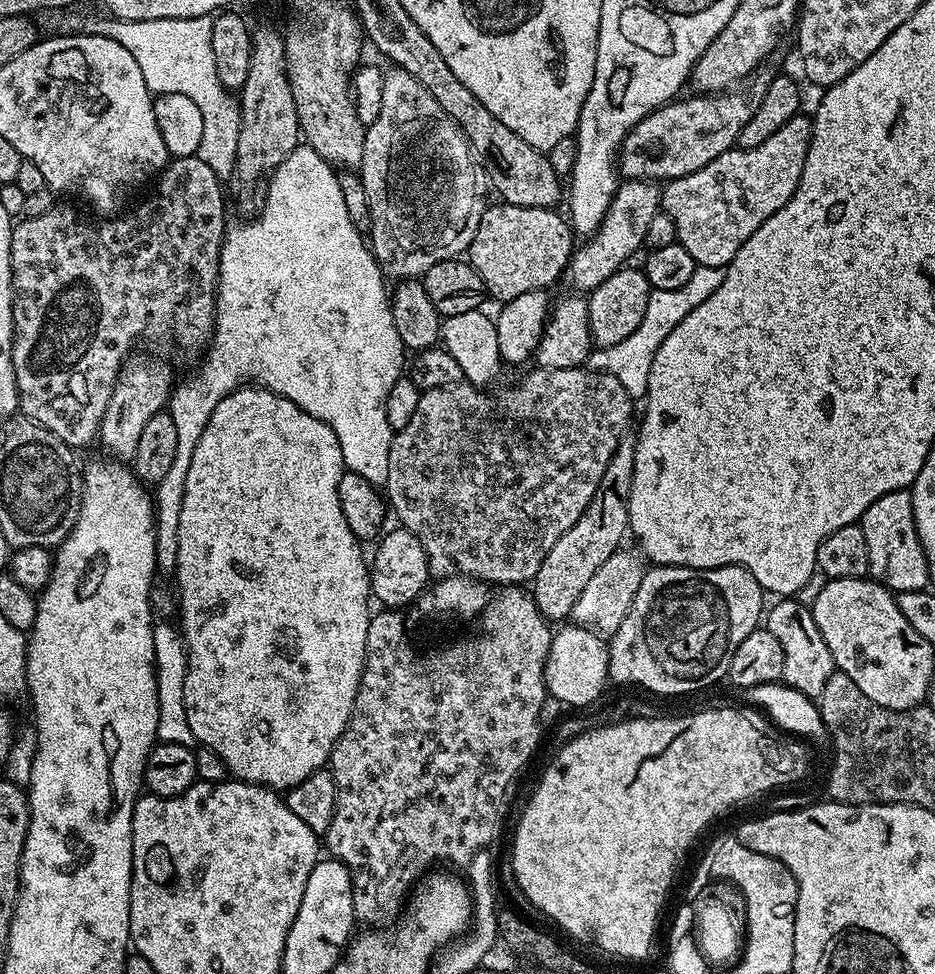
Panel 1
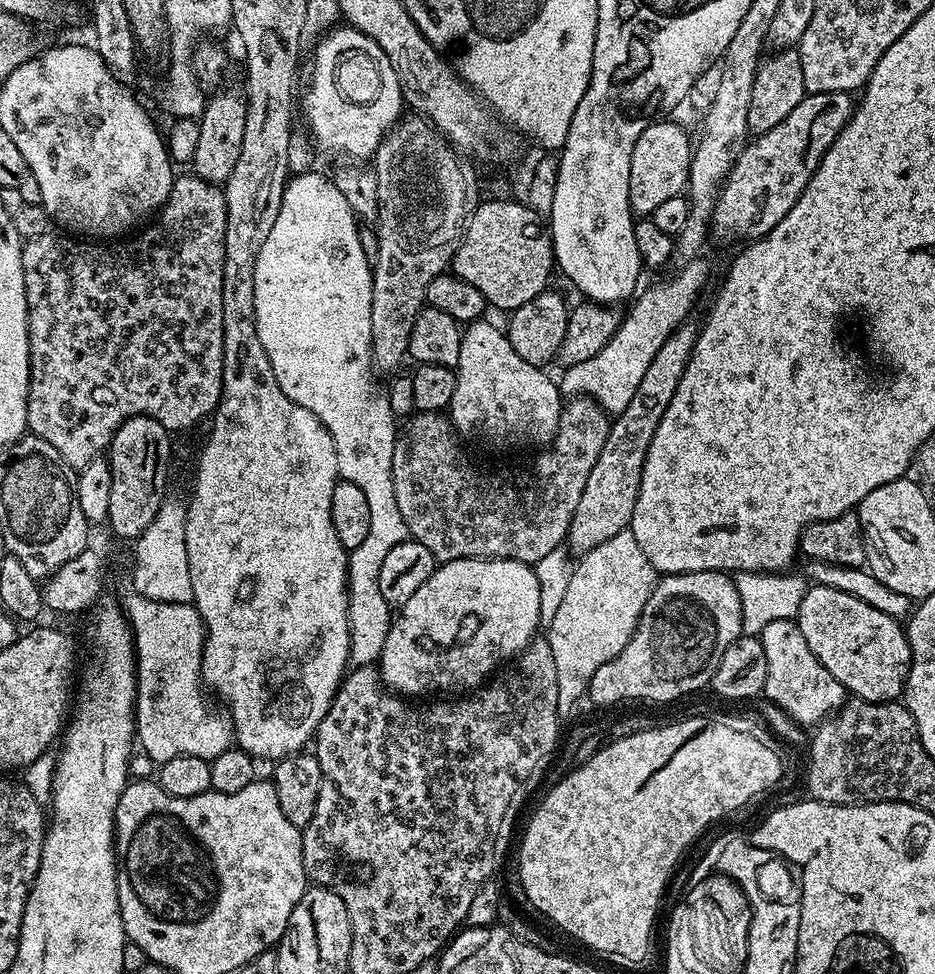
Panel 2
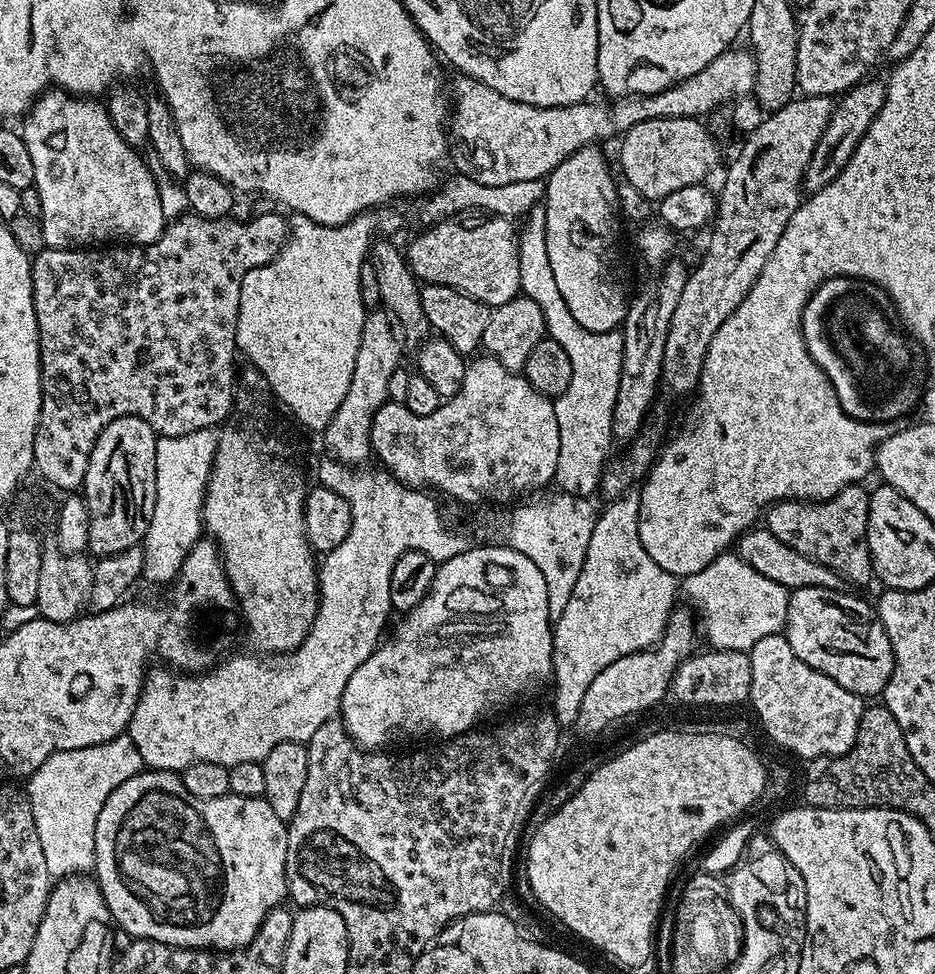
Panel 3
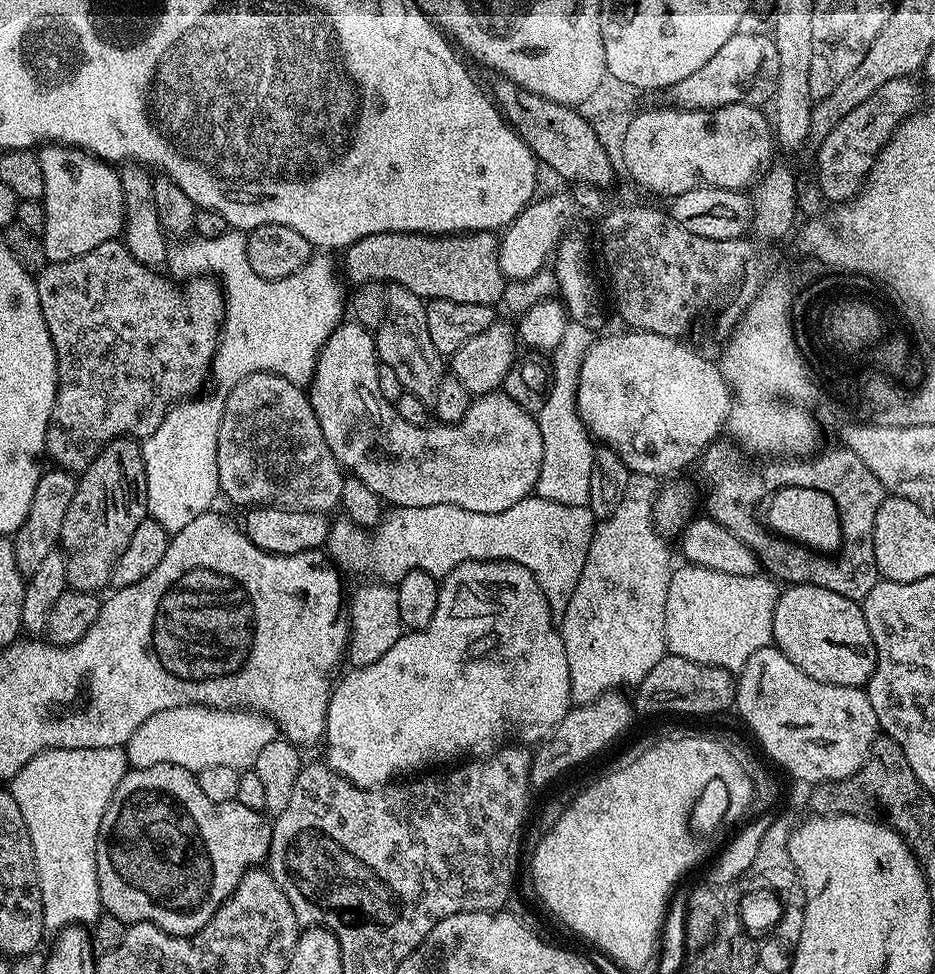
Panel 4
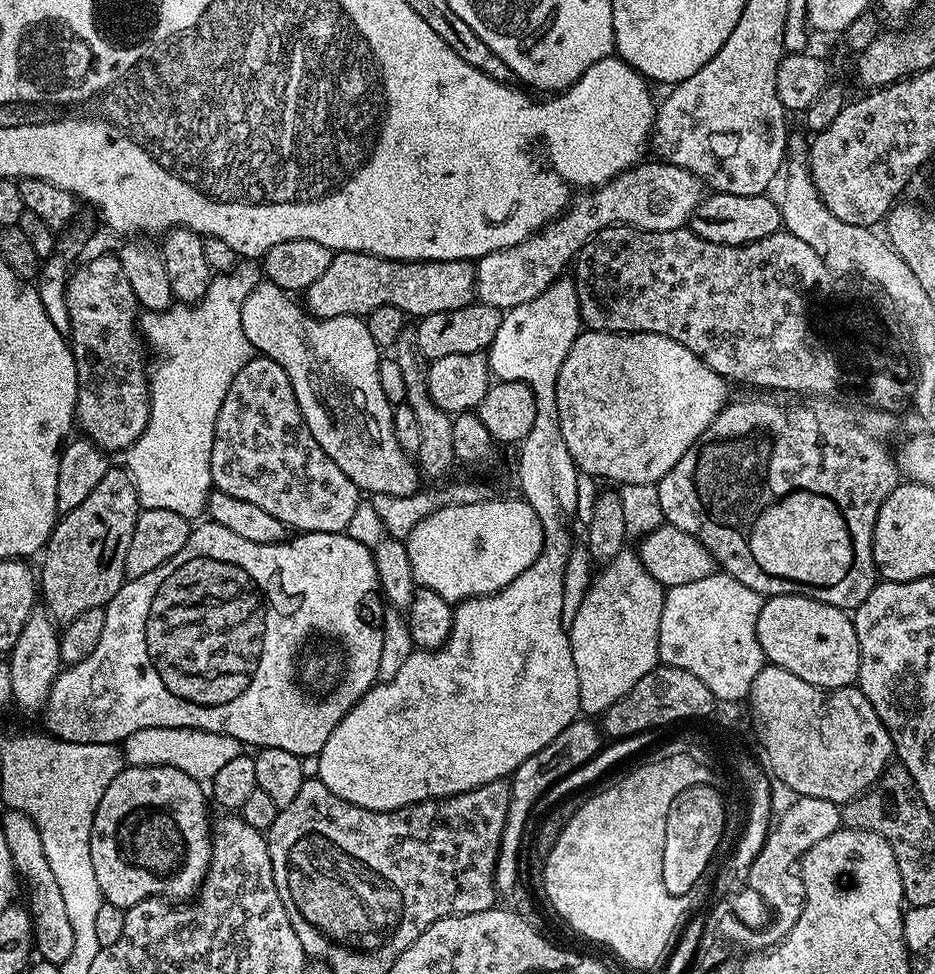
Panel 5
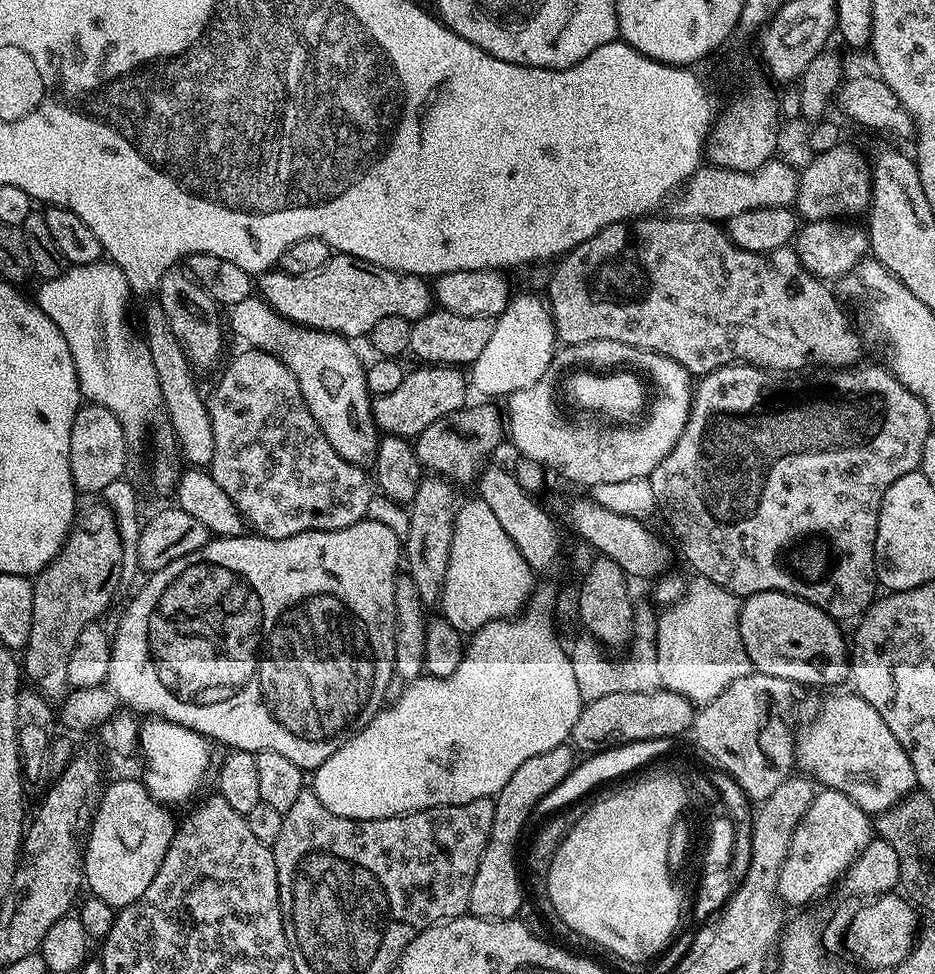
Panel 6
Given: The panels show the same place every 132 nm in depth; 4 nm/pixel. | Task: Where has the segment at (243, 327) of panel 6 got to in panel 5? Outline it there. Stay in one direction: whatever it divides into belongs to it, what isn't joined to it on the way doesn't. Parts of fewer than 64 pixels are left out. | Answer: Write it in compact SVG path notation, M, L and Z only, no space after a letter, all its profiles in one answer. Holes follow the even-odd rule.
M267 278L261 279L251 290L240 307L242 330L253 349L261 356L268 356L290 378L294 386L294 398L298 398L298 410L314 434L314 442L334 458L334 463L342 469L342 474L354 482L364 494L412 495L421 491L422 473L417 461L398 446L394 438L392 421L393 405L382 394L378 378L378 366L382 359L382 349L370 338L367 319L358 316L335 316L321 320L311 312L295 304L293 297Z

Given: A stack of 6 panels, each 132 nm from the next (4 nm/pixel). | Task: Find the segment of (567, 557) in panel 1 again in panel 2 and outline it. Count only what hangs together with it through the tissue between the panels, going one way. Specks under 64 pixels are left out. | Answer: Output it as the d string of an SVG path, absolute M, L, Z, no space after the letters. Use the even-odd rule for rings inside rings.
M692 322L676 327L674 334L662 342L662 350L654 354L654 362L650 362L634 398L630 398L630 406L615 413L606 446L602 446L602 454L598 454L598 462L594 462L590 478L586 478L586 490L582 490L578 510L574 510L574 518L568 527L566 544L573 553L583 554L594 550L594 546L602 546L606 538L614 538L614 534L625 531L631 525L634 502L638 502L642 486L642 470L646 466L648 447L654 438L654 430L658 430L658 422L662 422L662 414L666 414L666 406L670 406L670 398L674 398L674 390L678 390L678 382L682 382L682 374L694 350L697 331L697 325L692 325Z

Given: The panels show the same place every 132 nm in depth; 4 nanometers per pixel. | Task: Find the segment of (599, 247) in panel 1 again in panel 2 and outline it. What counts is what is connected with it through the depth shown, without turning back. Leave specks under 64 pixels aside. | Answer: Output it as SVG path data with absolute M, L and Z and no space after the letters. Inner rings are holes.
M668 118L657 119L646 130L642 130L638 142L634 142L634 154L630 154L630 206L637 217L651 217L652 212L658 210L659 204L666 202L666 198L674 198L685 191L693 147L690 136L688 140L687 134L678 125L671 124Z

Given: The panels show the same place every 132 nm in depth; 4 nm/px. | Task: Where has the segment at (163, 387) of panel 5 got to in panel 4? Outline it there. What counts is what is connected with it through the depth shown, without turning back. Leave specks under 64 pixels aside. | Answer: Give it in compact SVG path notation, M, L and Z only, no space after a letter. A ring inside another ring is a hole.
M307 268L285 280L265 283L259 289L261 292L256 304L237 302L232 307L232 312L224 311L222 339L220 345L216 347L211 375L211 379L217 380L224 389L203 393L200 397L177 404L168 412L167 418L162 422L162 426L158 426L156 433L143 441L148 516L157 520L170 534L183 531L196 518L207 515L213 509L212 504L219 499L217 434L225 410L226 390L235 388L237 383L245 380L249 374L259 372L273 372L274 375L286 378L292 384L307 385L316 372L316 363L320 358L320 352L324 349L324 344L345 319L346 296L344 300L344 292L336 285L335 278L328 272L312 271Z

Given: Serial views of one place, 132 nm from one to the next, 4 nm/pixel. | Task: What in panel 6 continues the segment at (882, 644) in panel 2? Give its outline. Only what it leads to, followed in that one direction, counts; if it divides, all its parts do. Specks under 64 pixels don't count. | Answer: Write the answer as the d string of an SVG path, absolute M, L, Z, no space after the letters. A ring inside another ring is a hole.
M756 592L753 596L747 597L740 605L740 633L742 634L742 646L750 658L753 669L761 672L765 678L771 678L773 681L790 680L797 686L803 684L840 684L849 679L850 676L850 644L846 639L841 625L830 614L826 614L818 606L814 606L805 600L799 600L796 596L791 596L785 592Z

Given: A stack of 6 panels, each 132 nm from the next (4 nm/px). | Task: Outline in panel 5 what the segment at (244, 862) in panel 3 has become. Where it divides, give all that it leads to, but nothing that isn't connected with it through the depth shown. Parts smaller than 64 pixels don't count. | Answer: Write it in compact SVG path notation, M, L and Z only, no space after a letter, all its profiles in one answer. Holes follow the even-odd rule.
M128 766L117 774L110 786L106 786L106 794L102 794L102 802L98 802L94 826L90 830L90 859L94 862L94 878L98 878L105 901L127 910L138 902L153 898L184 902L187 896L188 899L195 897L204 885L212 861L213 821L210 816L208 820L209 801L205 789L203 792L200 788L203 788L201 781L170 766Z

